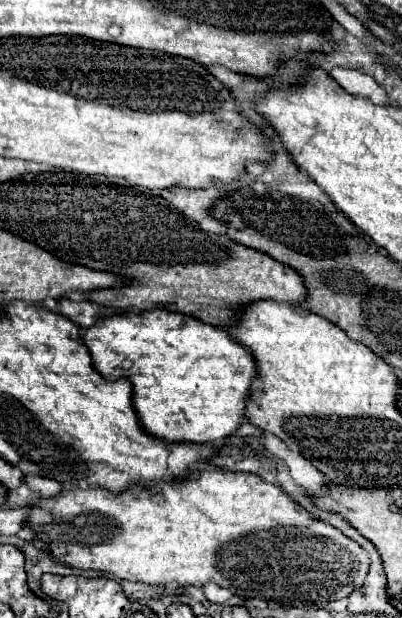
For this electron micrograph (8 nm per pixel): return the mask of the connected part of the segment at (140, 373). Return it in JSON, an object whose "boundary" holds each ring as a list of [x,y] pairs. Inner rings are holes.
{"boundary":[[[157,308],[139,314],[123,312],[99,318],[93,326],[81,328],[81,340],[89,348],[93,366],[105,380],[115,382],[127,378],[131,382],[133,410],[149,436],[169,444],[195,442],[217,446],[241,426],[249,386],[255,378],[255,364],[253,356],[239,348],[239,342],[235,342],[227,330]]]}

